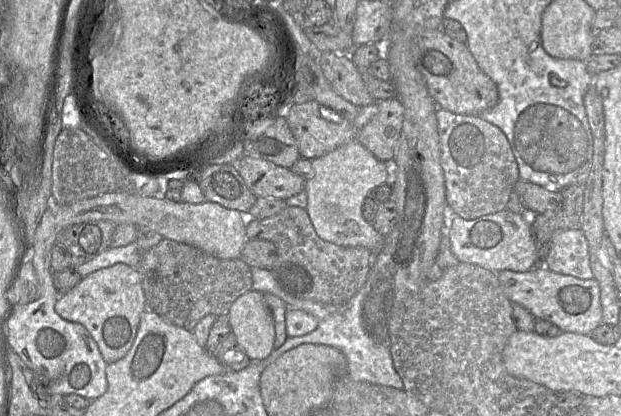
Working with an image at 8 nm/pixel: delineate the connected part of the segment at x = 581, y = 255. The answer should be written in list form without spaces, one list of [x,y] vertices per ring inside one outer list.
[[[581,229],[557,230],[551,239],[551,250],[545,260],[550,271],[578,279],[593,279],[588,241]]]

